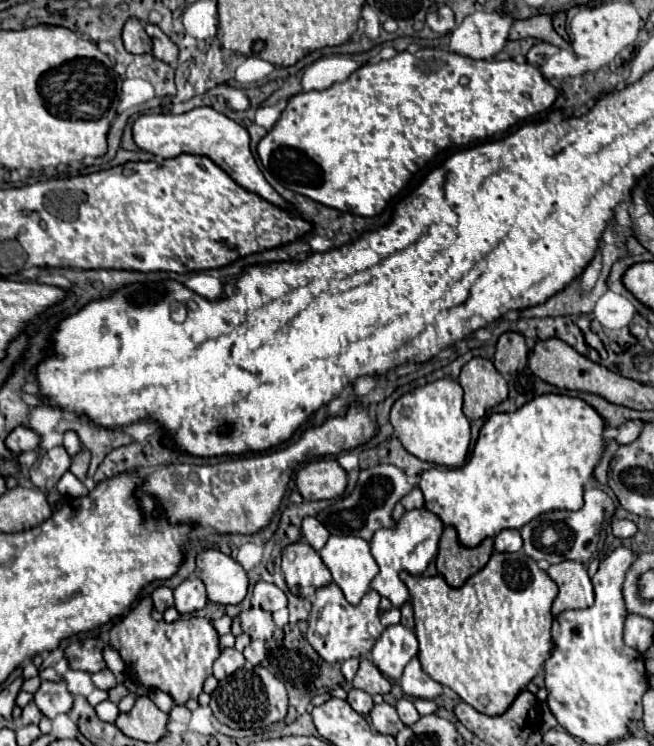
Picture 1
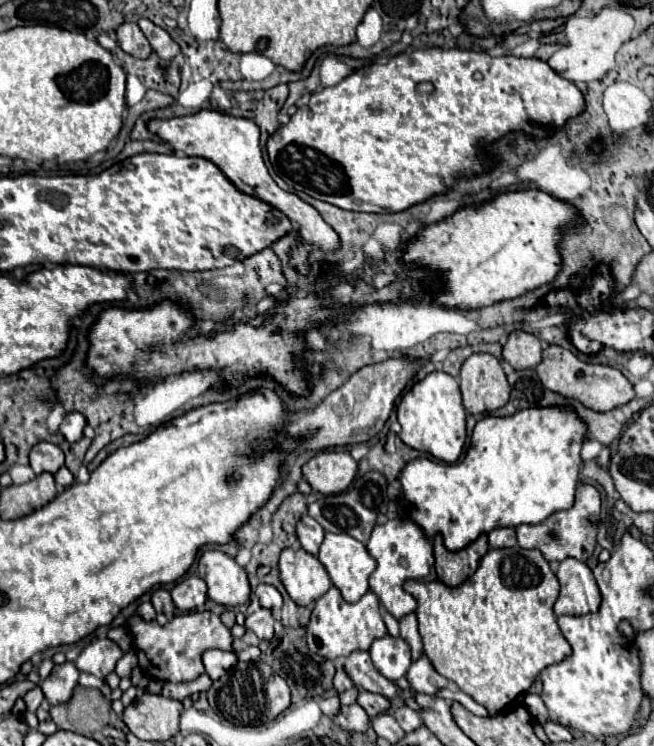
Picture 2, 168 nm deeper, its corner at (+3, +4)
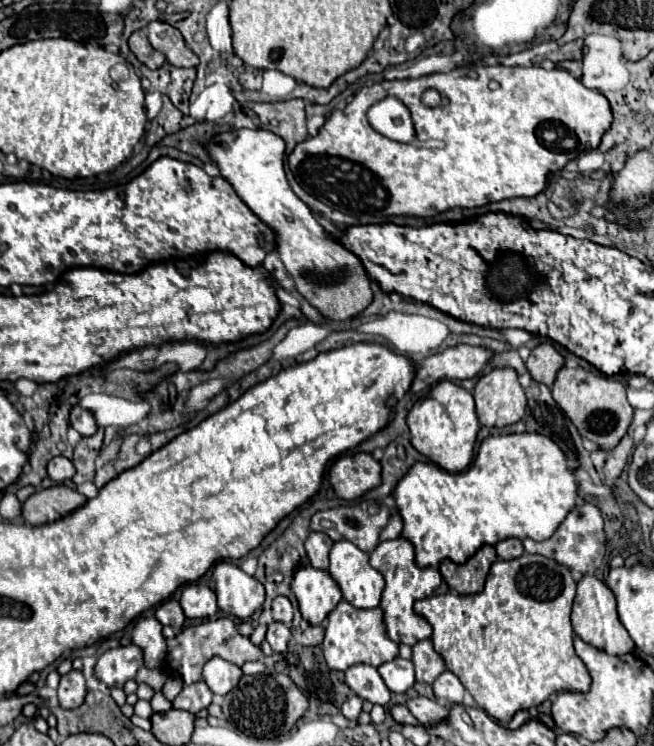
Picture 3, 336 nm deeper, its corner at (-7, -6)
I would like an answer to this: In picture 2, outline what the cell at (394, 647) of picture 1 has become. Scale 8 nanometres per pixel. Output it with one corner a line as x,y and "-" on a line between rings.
390,635
376,639
372,643
370,657
374,667
390,681
398,681
400,677
404,677
412,663
408,643
402,637
394,639

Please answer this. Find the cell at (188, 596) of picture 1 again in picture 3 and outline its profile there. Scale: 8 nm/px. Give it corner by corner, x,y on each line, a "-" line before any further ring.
188,585
182,591
180,605
184,609
184,615
188,619
208,619
218,613
216,605
216,595
208,585

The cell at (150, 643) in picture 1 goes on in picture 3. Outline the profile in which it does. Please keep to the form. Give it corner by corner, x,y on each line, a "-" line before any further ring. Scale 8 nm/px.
216,619
216,621
204,621
200,625
192,625
192,627
186,627
182,629
174,639
166,639
166,665
164,665
164,671
174,677
182,677
182,681
186,685
190,683
196,683
196,681
202,681
202,667
208,659
212,657
222,657
238,667
242,667
246,661
258,661
262,659
262,651
260,647
252,645
248,637
242,637
238,631
236,631
236,625
230,621
230,619

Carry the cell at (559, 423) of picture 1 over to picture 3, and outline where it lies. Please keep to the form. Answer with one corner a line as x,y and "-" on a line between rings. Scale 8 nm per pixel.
512,433
486,437
480,443
474,465
460,473
448,473
434,463
414,463
398,483
394,497
404,521
402,537
412,541
416,563
420,567
438,567
444,559
466,563
482,545
496,545
502,539
548,539
558,529
558,523
576,507
578,481
566,463
566,453
550,437
540,433

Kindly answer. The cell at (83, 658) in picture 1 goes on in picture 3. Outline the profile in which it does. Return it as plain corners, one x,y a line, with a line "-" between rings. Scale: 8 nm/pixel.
136,645
116,647
98,657
94,675
108,687
122,687
128,679
136,677
140,667
142,667
142,651

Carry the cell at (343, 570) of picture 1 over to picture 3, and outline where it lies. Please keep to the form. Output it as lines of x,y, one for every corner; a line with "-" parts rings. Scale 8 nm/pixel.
342,539
330,551
330,575
342,589
344,599
358,609
372,609
380,603
384,577
370,567
366,551

